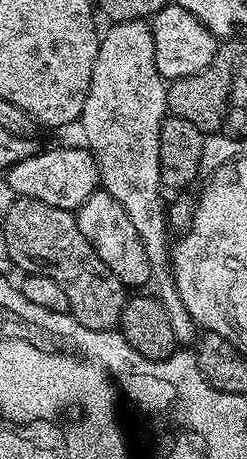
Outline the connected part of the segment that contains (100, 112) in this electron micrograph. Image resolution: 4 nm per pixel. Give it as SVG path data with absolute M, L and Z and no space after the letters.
M141 19L114 23L104 31L98 44L96 65L92 65L92 81L88 85L80 126L86 138L85 146L98 163L101 190L124 205L124 213L132 217L132 225L136 225L136 233L140 241L144 241L152 287L164 305L164 313L168 313L172 333L176 333L179 344L190 345L200 334L200 328L188 313L184 301L180 301L180 293L176 289L172 235L167 226L167 208L164 201L162 203L160 129L162 120L168 115L167 86L167 80L156 69L150 23Z

